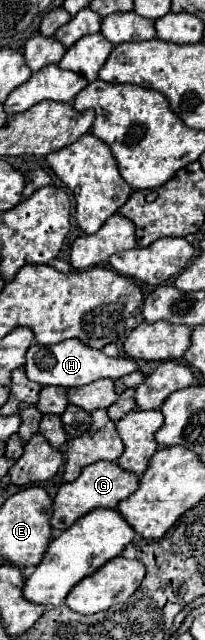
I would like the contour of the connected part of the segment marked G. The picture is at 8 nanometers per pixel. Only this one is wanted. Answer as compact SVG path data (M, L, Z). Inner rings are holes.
M97 461L97 463L89 465L89 467L85 467L77 481L63 483L59 487L59 491L55 495L55 503L53 503L51 525L55 529L59 529L59 531L65 531L79 517L83 517L85 513L89 513L93 509L101 509L101 507L115 509L119 505L119 501L129 497L137 487L139 487L139 475L121 469L115 461Z

